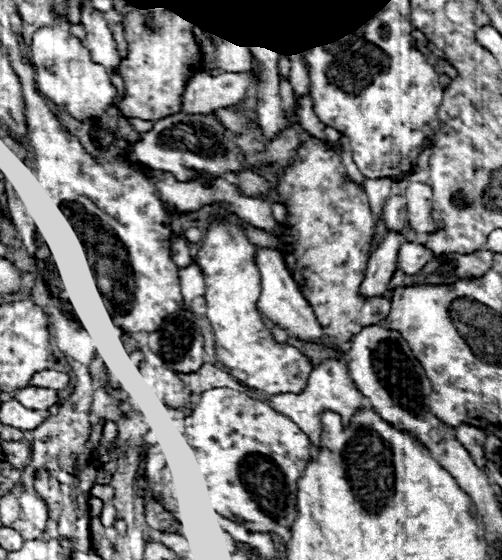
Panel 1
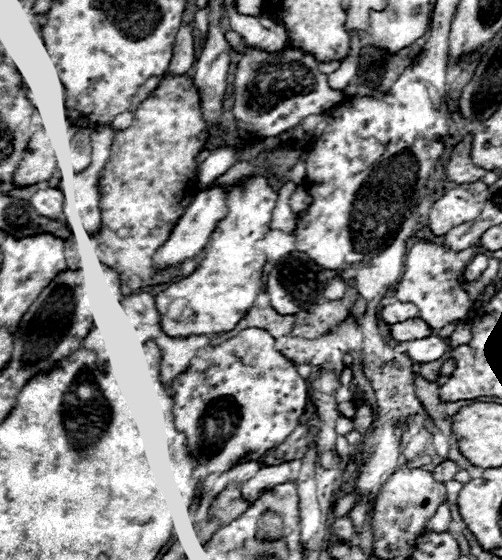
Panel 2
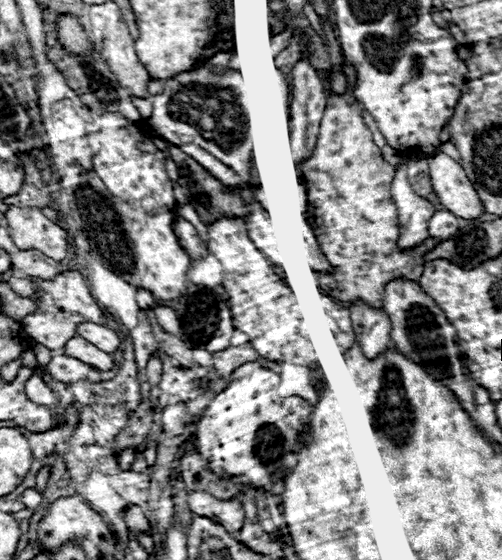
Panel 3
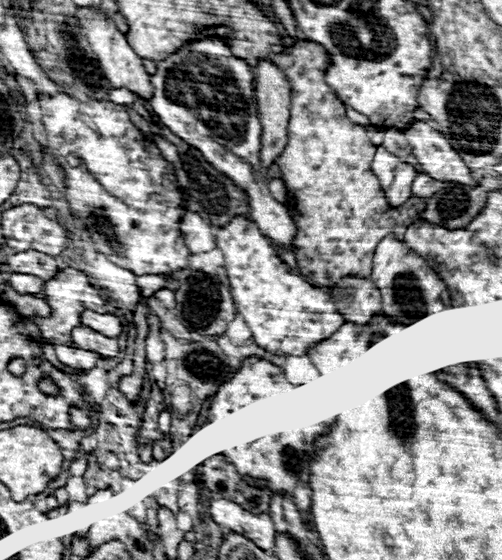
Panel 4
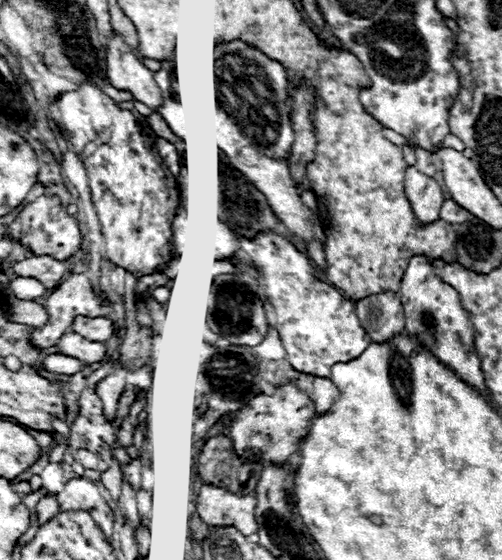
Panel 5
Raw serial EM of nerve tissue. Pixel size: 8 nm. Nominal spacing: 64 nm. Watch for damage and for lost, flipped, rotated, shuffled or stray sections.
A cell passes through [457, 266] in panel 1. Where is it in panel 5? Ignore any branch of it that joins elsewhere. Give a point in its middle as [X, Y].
[480, 249]

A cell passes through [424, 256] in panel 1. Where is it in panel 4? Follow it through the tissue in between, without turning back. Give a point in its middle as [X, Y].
[422, 185]

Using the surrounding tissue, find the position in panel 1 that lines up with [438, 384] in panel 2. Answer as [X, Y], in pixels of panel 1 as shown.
[15, 448]

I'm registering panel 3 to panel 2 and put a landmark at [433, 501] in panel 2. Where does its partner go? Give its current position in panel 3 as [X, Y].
[41, 535]

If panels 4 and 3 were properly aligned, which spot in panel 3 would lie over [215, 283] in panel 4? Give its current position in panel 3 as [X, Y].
[214, 295]

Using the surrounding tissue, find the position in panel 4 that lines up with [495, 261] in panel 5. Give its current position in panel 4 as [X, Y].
[473, 219]

